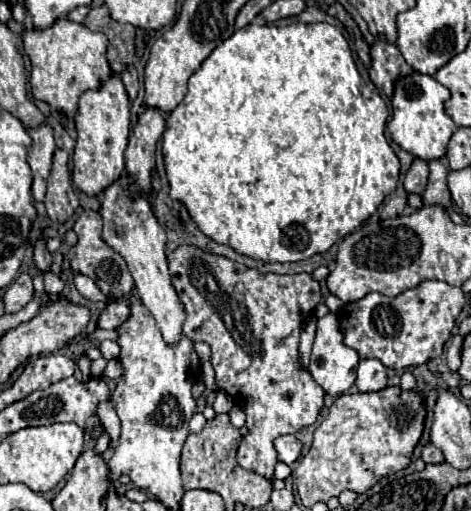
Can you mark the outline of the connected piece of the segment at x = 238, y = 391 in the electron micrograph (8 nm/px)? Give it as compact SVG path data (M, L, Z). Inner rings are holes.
M195 245L177 247L167 255L167 261L173 285L187 311L183 333L191 341L205 341L211 347L211 365L215 369L217 387L227 395L239 395L239 405L247 415L245 427L249 431L243 435L235 459L243 469L273 481L273 469L277 465L273 441L279 435L297 433L299 429L313 425L323 407L325 391L299 363L299 331L303 321L313 315L321 301L320 284L309 273L259 273L227 257L203 253Z

